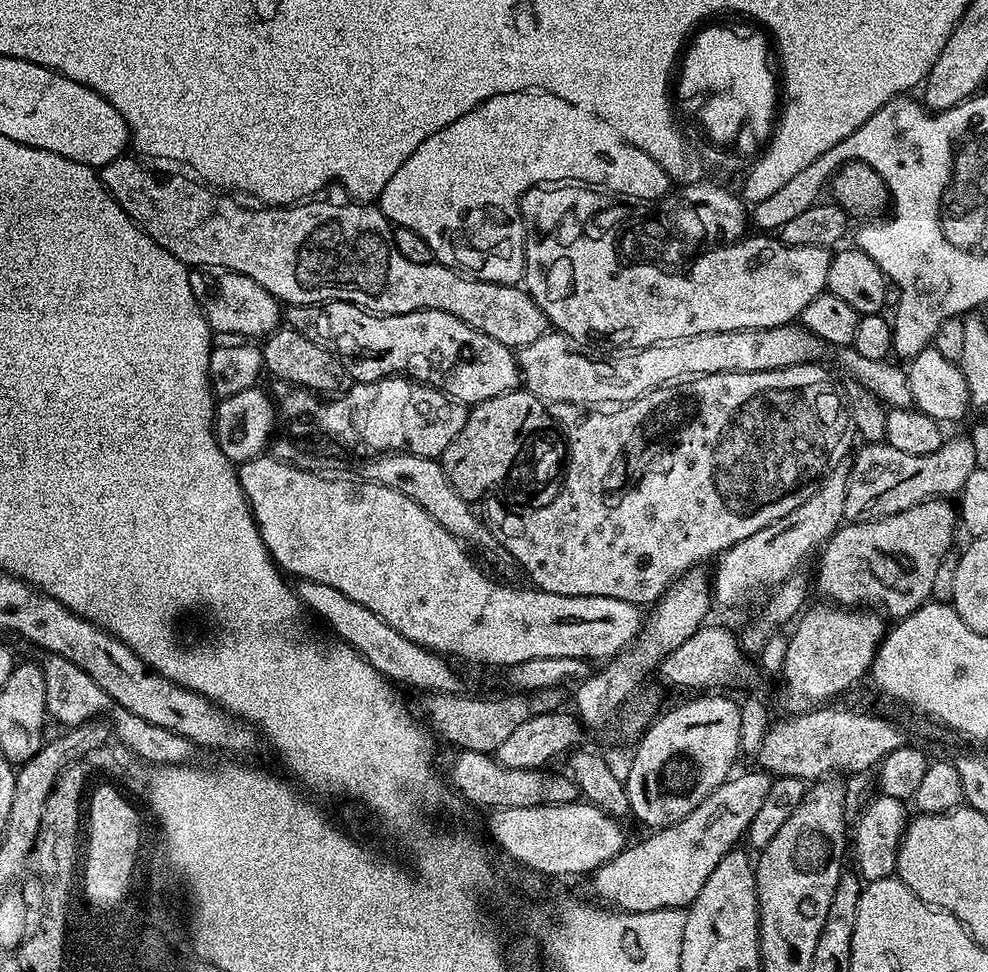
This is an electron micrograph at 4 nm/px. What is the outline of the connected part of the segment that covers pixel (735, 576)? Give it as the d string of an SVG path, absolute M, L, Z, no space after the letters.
M847 463L835 465L814 495L802 502L802 506L785 511L781 520L776 520L773 524L765 523L758 534L742 538L742 542L727 548L719 557L720 565L717 566L716 573L713 571L710 576L711 599L724 608L740 608L743 604L750 603L763 588L773 590L795 575L800 568L799 564L812 551L815 553L827 544L829 538L845 523L848 474Z

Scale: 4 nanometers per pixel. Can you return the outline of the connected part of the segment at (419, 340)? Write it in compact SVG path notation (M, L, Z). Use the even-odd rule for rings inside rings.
M425 308L397 316L377 316L364 311L360 316L360 382L383 380L397 374L407 374L416 382L427 382L453 400L460 400L469 406L486 402L503 392L511 392L521 383L516 352L454 318L454 314Z

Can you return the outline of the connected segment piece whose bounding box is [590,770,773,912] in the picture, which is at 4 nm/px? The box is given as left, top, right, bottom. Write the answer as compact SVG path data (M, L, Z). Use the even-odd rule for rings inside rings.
M763 770L755 771L740 775L737 773L729 777L722 786L716 787L693 812L686 814L686 818L671 824L668 828L649 831L648 837L638 841L637 844L629 843L612 861L606 862L591 873L593 894L600 900L609 900L616 907L613 909L620 912L653 912L663 908L687 909L688 905L694 902L694 898L698 898L698 890L706 886L706 879L710 878L710 873L718 866L718 862L725 854L733 851L739 839L743 839L748 826L771 788L773 781L771 775Z

